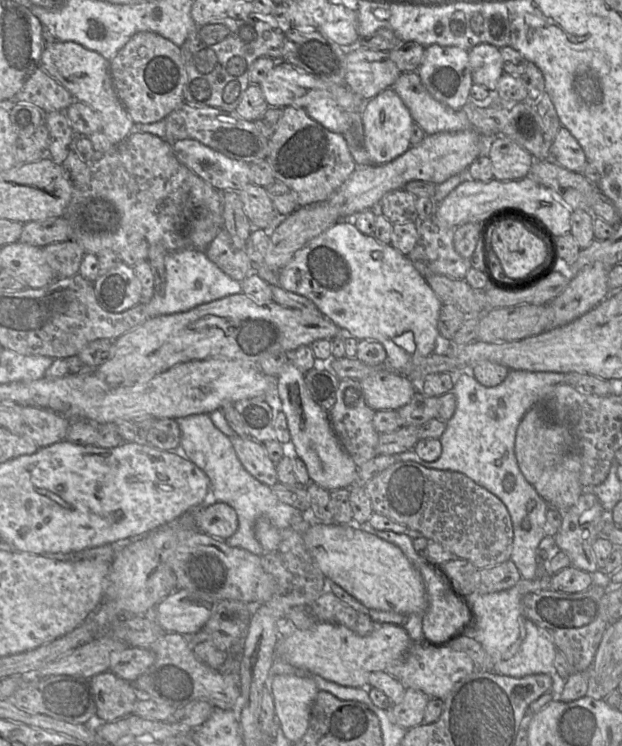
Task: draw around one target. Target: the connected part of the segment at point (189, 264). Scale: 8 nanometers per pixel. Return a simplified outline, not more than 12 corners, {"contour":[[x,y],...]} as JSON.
{"contour":[[202,251],[168,252],[150,317],[242,292]]}

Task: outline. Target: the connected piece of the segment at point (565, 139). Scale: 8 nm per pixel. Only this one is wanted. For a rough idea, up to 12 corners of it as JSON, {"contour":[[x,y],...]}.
{"contour":[[560,127],[550,158],[583,174],[584,150],[568,129]]}

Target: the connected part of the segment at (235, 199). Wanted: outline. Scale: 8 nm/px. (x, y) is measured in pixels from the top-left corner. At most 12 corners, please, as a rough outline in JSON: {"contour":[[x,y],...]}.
{"contour":[[223,191],[223,228],[246,250],[253,227],[238,192]]}

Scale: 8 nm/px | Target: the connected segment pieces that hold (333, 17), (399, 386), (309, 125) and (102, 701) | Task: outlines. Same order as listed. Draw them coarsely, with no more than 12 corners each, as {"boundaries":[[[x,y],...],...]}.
{"boundaries":[[[329,2],[316,30],[342,48],[359,39],[355,14]],[[381,369],[360,380],[374,411],[398,410],[418,389]],[[282,109],[265,159],[298,207],[326,202],[356,163],[341,134]],[[110,671],[89,679],[102,722],[133,713],[137,691]]]}

